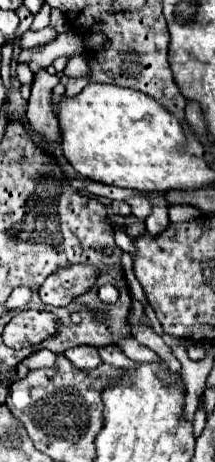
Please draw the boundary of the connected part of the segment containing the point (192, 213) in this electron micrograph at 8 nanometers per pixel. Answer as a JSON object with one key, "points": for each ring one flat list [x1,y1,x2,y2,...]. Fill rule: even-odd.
{"points":[[171,205,169,207,169,221,171,223,191,221,191,219,197,219,197,217,199,217,199,211,195,207,189,207,189,205]]}

